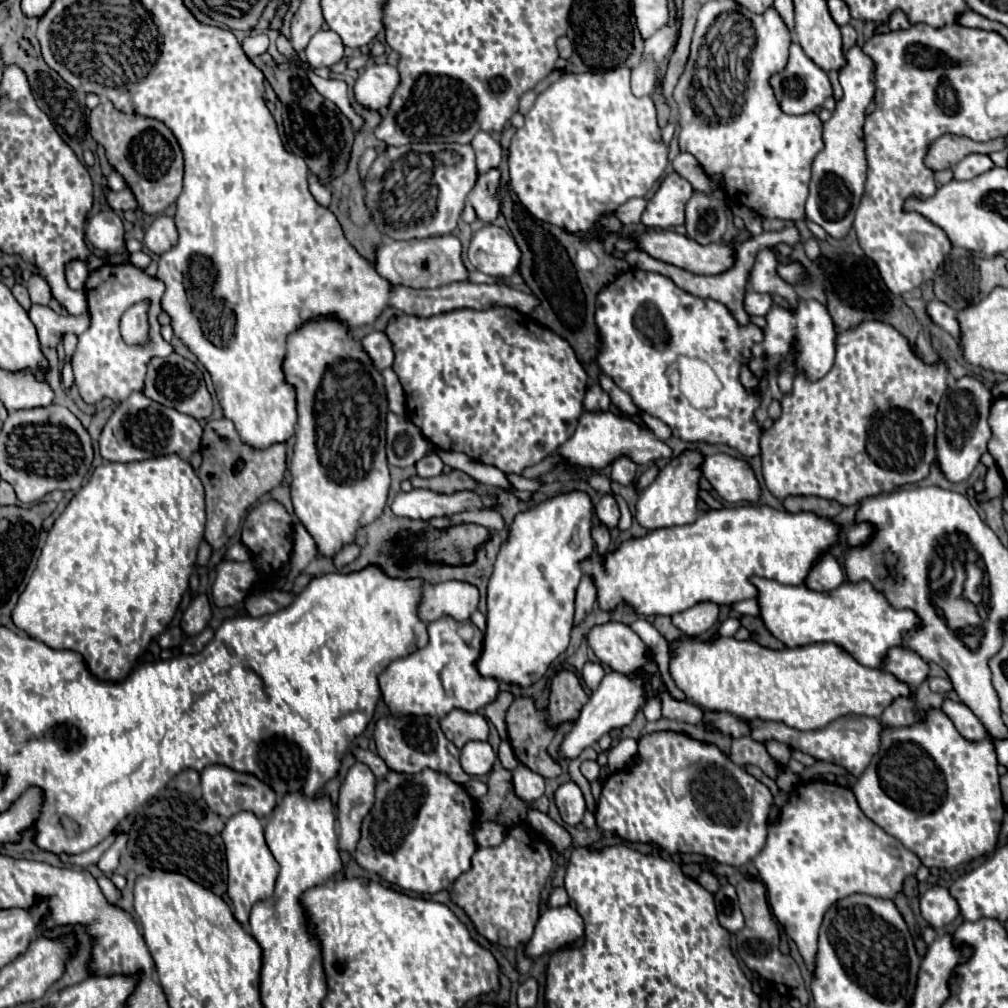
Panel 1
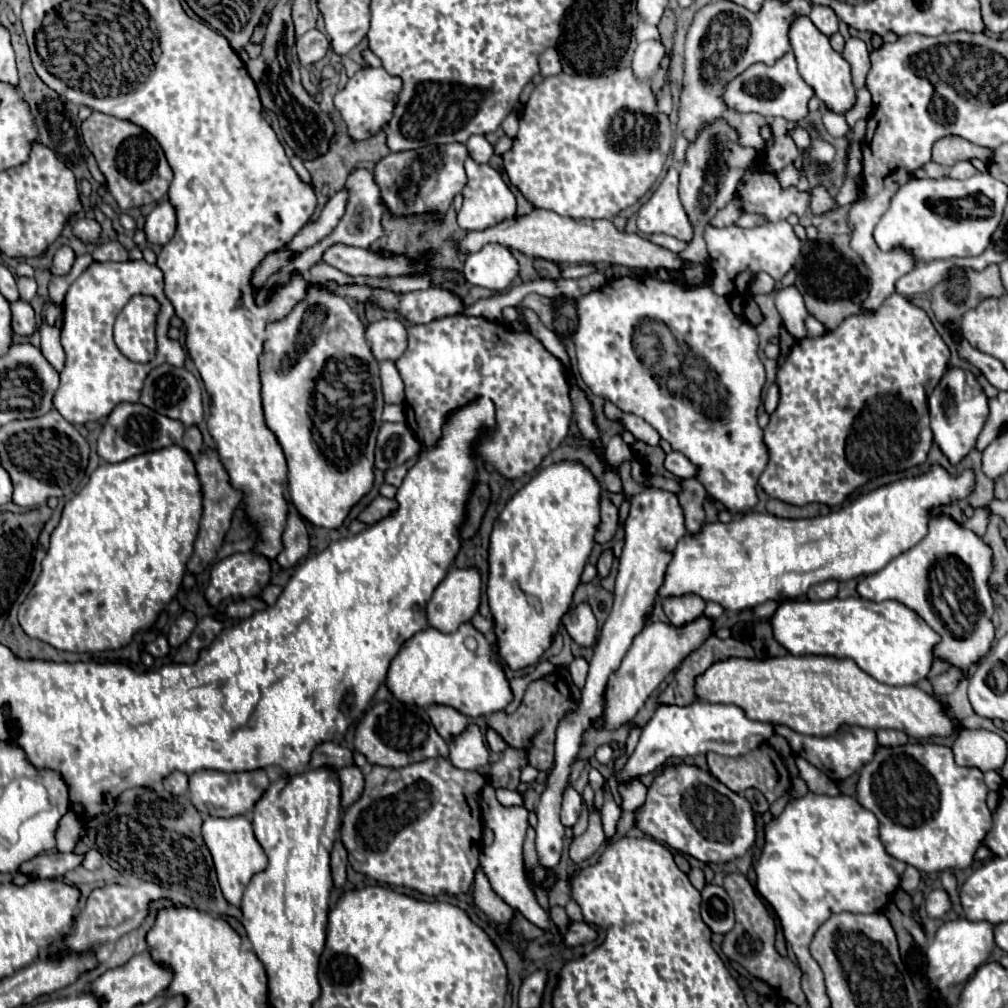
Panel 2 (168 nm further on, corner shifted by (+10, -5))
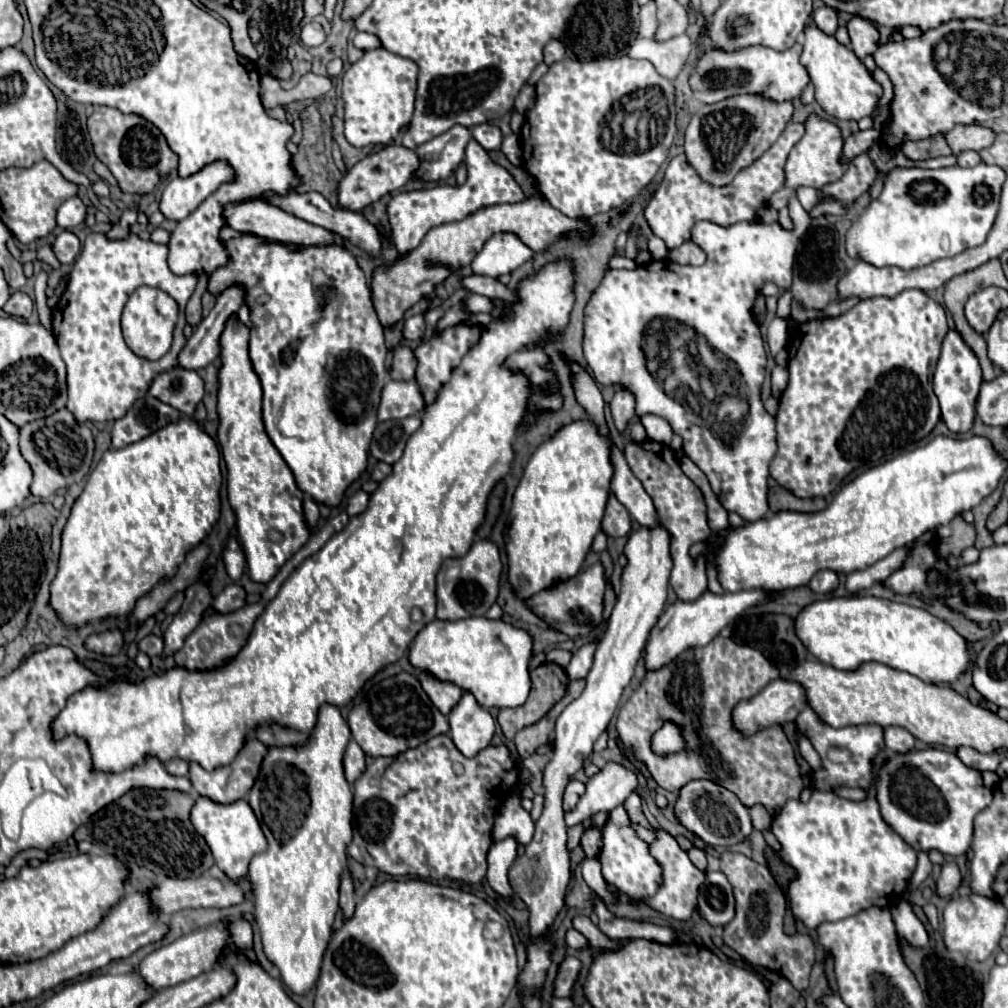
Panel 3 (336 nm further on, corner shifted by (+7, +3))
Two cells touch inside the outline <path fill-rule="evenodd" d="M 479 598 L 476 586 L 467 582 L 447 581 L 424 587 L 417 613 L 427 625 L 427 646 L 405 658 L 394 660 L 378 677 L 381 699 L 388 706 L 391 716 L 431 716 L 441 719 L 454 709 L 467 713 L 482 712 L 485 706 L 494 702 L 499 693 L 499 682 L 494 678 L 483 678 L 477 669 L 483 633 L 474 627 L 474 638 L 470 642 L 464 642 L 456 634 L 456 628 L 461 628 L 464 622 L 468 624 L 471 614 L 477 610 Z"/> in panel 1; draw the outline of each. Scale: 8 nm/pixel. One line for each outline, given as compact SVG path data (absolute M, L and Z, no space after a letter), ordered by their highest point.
M447 581L435 584L435 586L428 585L424 587L421 598L419 598L418 617L425 625L442 618L442 616L454 618L460 625L464 625L464 622L468 624L471 614L477 610L479 598L480 593L476 586L467 582Z
M442 616L433 620L427 625L427 646L405 658L394 660L379 674L381 699L388 706L391 716L431 716L441 719L454 709L467 713L482 712L485 706L494 702L499 693L499 682L494 678L483 678L477 669L483 633L474 627L474 638L464 642L456 634L456 628L461 628L461 625L454 618Z

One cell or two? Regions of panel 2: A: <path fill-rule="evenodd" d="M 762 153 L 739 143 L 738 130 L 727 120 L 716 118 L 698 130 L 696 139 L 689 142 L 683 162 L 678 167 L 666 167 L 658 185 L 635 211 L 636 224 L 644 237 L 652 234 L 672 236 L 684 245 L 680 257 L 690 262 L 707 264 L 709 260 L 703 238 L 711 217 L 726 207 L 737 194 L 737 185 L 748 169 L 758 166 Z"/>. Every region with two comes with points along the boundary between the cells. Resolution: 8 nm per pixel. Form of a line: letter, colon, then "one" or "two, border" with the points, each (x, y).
A: two, border (678, 167), (678, 196), (694, 226), (691, 240), (684, 245)

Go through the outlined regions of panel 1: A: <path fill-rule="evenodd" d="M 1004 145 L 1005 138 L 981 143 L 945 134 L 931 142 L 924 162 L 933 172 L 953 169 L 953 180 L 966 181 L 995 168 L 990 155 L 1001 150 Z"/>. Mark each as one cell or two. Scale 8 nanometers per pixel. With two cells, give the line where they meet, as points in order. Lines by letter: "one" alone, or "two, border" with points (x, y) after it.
A: two, border (989, 155), (979, 152), (968, 153), (953, 169)

